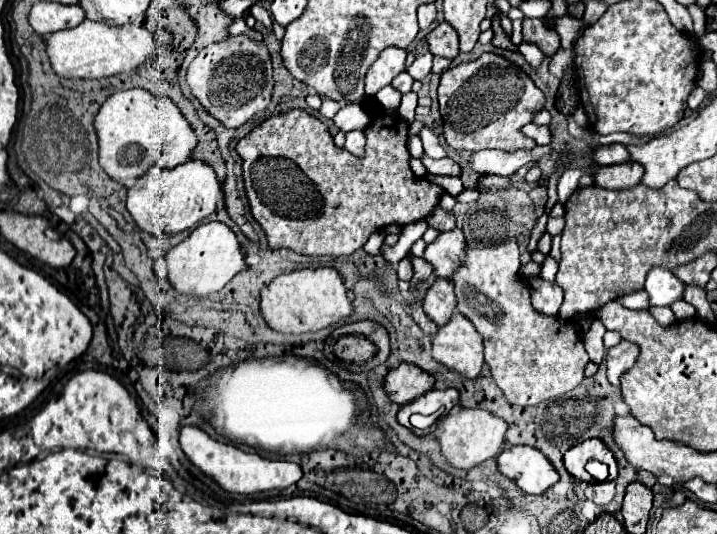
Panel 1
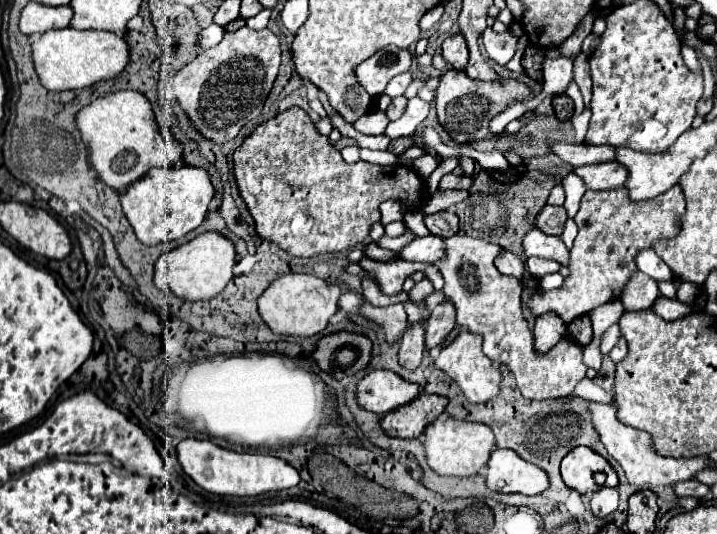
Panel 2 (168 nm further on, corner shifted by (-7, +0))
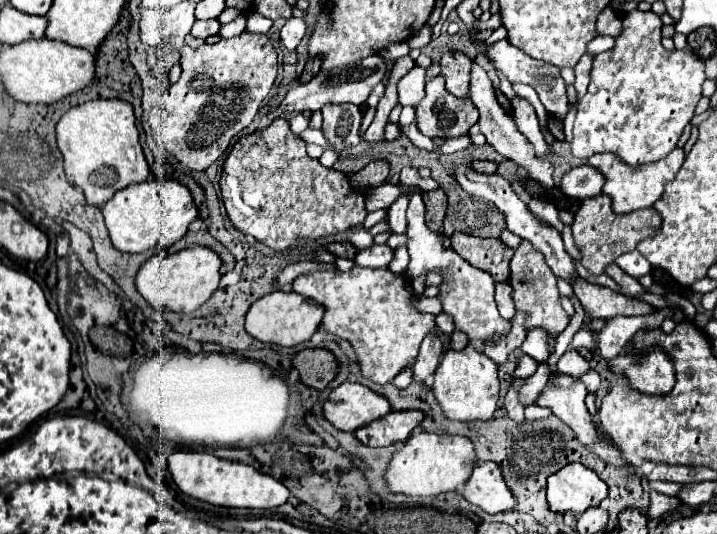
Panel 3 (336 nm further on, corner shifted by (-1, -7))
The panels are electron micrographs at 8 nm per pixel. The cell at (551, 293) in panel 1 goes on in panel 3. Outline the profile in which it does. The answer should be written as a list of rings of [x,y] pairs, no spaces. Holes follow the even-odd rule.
[[[522,355],[522,359],[518,361],[518,365],[516,365],[514,373],[512,373],[512,379],[526,379],[526,377],[530,377],[536,369],[538,369],[538,361],[534,361],[534,359],[528,357],[528,355]]]

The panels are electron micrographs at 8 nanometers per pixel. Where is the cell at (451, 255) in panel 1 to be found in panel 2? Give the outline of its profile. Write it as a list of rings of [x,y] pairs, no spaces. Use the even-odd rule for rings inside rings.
[[[424,236],[410,242],[406,248],[400,250],[402,260],[418,260],[436,264],[436,260],[444,260],[444,238],[442,236]]]

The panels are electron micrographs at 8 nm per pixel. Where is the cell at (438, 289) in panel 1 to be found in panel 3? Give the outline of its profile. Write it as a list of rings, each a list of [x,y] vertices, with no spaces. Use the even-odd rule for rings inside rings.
[[[428,335],[424,341],[422,341],[422,347],[420,347],[420,353],[418,353],[418,359],[416,363],[412,365],[412,379],[422,383],[428,375],[432,375],[442,359],[442,343],[436,335]]]

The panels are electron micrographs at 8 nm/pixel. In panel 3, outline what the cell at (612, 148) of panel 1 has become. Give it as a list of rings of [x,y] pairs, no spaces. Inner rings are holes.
[[[514,95],[510,99],[510,103],[512,103],[512,119],[514,119],[518,131],[528,137],[528,141],[536,149],[536,155],[544,157],[548,153],[548,143],[544,141],[544,135],[542,135],[542,131],[538,127],[538,117],[536,117],[534,107],[526,99],[522,99],[518,95]]]

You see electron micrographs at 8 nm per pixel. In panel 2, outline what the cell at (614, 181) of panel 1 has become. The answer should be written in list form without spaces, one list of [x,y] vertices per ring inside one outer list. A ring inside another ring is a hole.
[[[602,162],[592,166],[580,166],[574,170],[590,190],[612,190],[616,186],[622,186],[628,178],[628,168],[624,168],[620,162]]]

